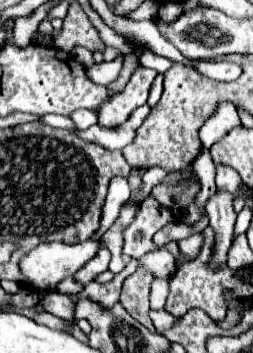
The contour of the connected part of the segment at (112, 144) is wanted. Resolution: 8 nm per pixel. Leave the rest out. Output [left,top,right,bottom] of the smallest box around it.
[77,105,151,149]

